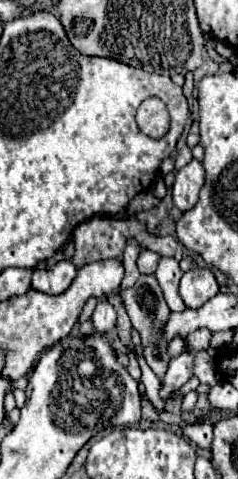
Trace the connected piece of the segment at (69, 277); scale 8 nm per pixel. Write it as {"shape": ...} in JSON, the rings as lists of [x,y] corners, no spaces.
{"shape":[[[62,261],[48,269],[36,269],[32,273],[32,287],[48,295],[60,295],[72,285],[74,279],[76,267],[72,265],[72,261]]]}

